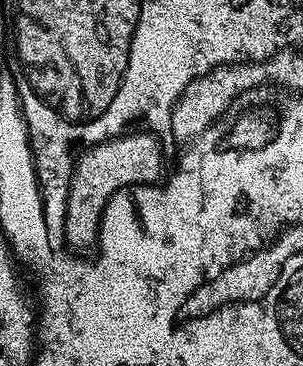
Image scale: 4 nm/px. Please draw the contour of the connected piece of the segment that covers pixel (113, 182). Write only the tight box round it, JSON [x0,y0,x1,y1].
[63,132,165,252]

